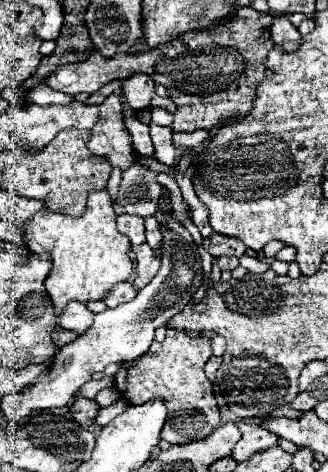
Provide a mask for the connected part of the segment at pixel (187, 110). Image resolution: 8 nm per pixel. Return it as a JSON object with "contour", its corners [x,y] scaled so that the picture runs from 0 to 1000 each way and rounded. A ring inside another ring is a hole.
{"contour":[[[655,44],[631,61],[558,70],[552,78],[454,108],[357,112],[351,121],[314,121],[290,108],[253,133],[174,142],[131,176],[155,189],[235,201],[247,193],[290,197],[345,167],[375,172],[375,163],[405,155],[448,155],[473,176],[491,176],[509,189],[509,206],[540,227],[521,273],[588,282],[601,273],[649,273],[723,235],[759,235],[784,180],[820,163],[808,125],[826,100],[832,87],[814,61],[753,70],[747,49],[710,49],[692,57],[692,44]]]}

